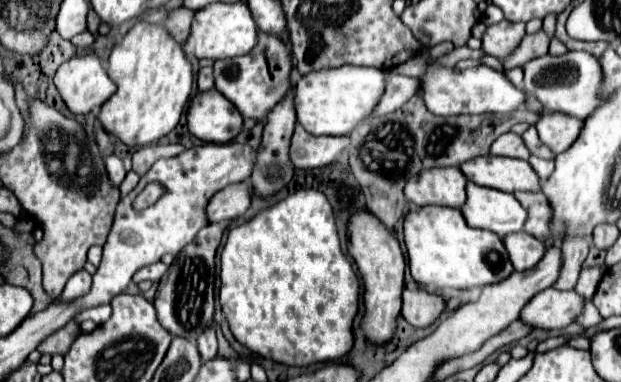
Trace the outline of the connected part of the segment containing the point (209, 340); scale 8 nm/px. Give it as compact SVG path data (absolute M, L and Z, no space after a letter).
M206 329L198 337L198 351L202 355L202 361L212 361L218 357L218 343L216 343L216 333L212 329Z

